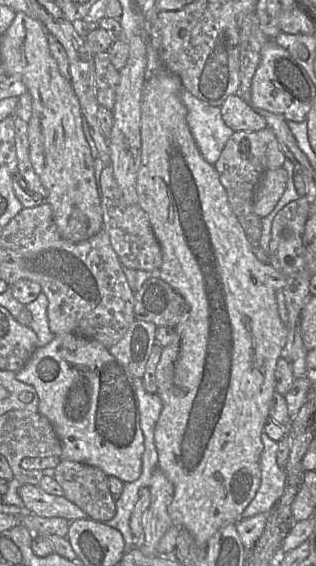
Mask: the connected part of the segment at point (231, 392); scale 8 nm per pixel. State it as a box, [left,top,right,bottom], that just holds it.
[136,66,287,549]

